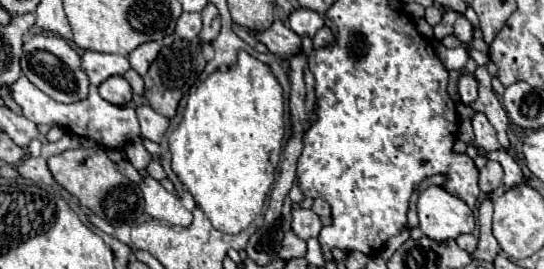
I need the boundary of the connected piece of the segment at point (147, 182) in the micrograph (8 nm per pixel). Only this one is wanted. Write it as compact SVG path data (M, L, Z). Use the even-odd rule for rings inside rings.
M145 175L139 183L139 189L145 197L145 211L159 221L187 227L193 221L193 215L183 207L181 199L169 191L163 189L163 185L153 179L151 175Z

